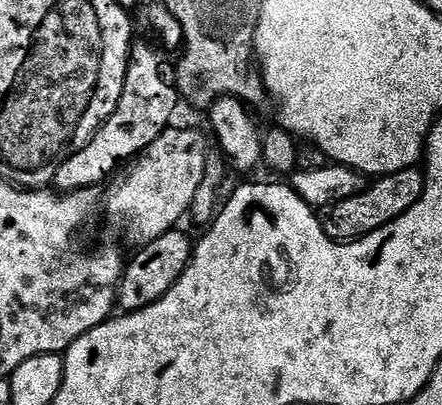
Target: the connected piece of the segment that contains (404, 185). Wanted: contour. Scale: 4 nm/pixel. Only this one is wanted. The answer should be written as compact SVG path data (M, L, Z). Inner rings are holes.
M418 168L381 175L356 196L348 196L336 204L321 207L320 217L324 232L336 242L356 242L384 228L384 224L392 224L392 220L404 216L404 212L408 212L412 204L420 201L425 187L426 175Z

